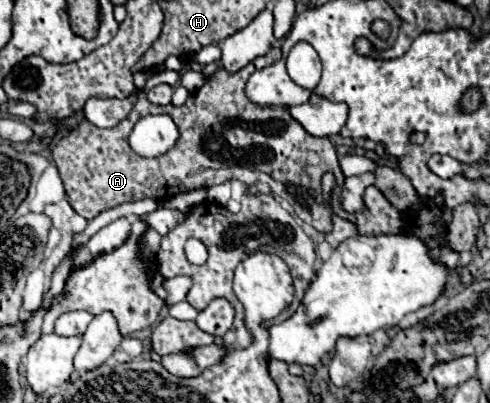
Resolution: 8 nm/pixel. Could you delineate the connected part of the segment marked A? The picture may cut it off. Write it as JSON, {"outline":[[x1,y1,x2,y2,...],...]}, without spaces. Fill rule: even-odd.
{"outline":[[274,47,270,53,256,57,234,75,226,73,224,67,218,67,208,83,194,91,180,107,174,107,172,103,156,107,145,93,140,93,126,121,114,129,98,129,90,121,82,121,52,149,52,157,60,171,72,209,86,219,94,219,100,211,128,201,140,201,146,197,166,201,182,191,212,187,224,183,226,179,240,179,248,187,256,181,268,183,272,193,288,201,304,223,310,223,320,233,332,231,332,213,322,207,320,179,326,171,332,171,338,177,338,185,344,183,346,177,340,171,336,147,328,137,308,135,304,127,292,119,288,109,254,105,244,93,248,77,256,69,276,63,280,55,280,49],[149,114,170,115,180,129,178,143,164,157,140,157,128,143,135,123],[310,153,318,153,320,167,310,165]]}

